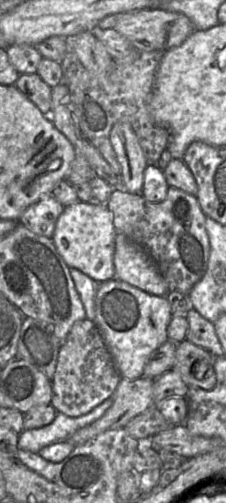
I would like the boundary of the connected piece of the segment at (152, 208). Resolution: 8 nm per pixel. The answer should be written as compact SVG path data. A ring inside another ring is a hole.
M117 186L106 205L113 214L117 233L126 235L148 252L168 283L170 291L187 296L205 275L210 256L206 215L196 196L169 186L166 199L153 203L147 201L141 193L130 193L122 186Z

